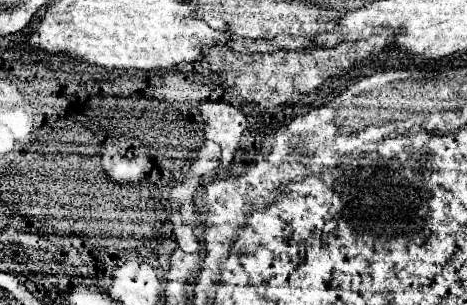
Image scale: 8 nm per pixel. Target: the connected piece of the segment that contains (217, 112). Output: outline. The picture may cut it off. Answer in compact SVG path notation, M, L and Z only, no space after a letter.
M203 102L199 112L205 124L205 138L221 147L222 166L230 165L247 128L247 118L237 107L223 102Z

